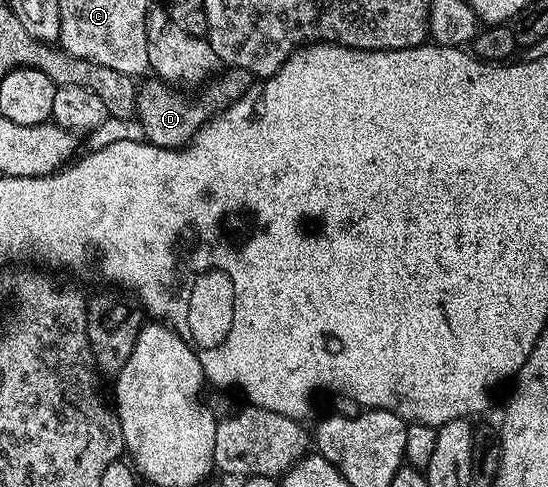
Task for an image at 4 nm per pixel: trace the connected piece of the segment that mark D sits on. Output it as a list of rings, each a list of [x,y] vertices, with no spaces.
[[[228,67],[225,72],[220,79],[220,91],[204,91],[197,99],[179,95],[176,92],[179,90],[155,77],[149,78],[149,83],[141,82],[136,88],[136,115],[144,130],[143,138],[159,147],[184,148],[211,116],[238,101],[238,97],[246,94],[254,82],[254,77],[246,69]]]

